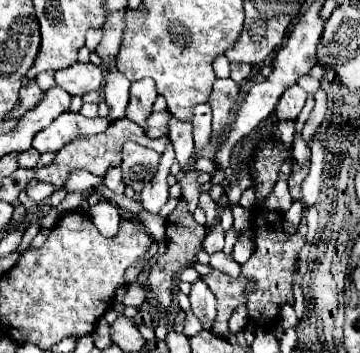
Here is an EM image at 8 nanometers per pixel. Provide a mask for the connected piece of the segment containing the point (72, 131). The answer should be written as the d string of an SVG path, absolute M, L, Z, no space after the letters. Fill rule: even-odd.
M61 113L49 127L39 131L33 139L33 147L39 153L47 151L59 151L63 145L71 143L71 139L77 139L79 135L97 135L107 129L111 121L109 119L87 119L79 113Z

